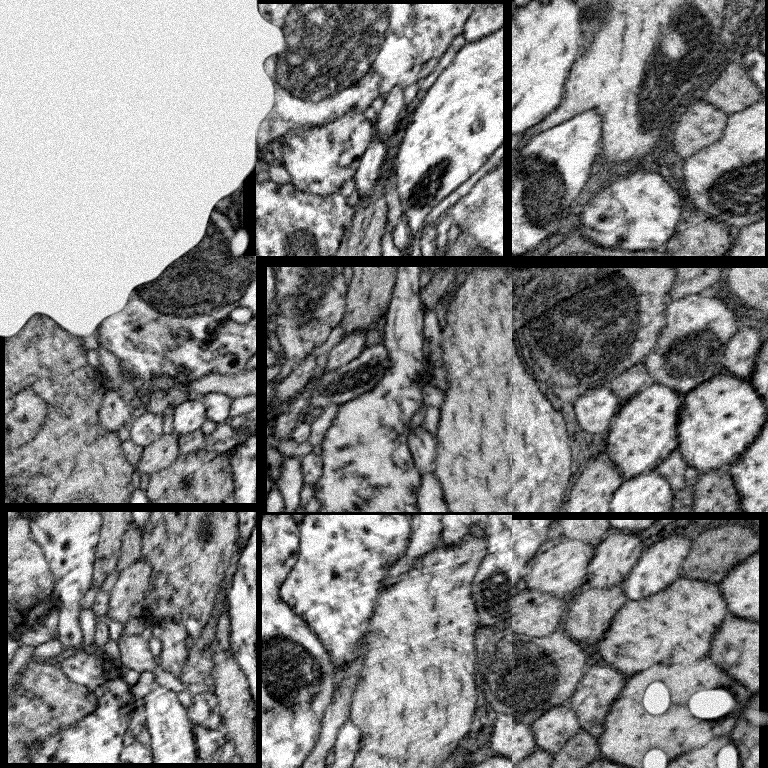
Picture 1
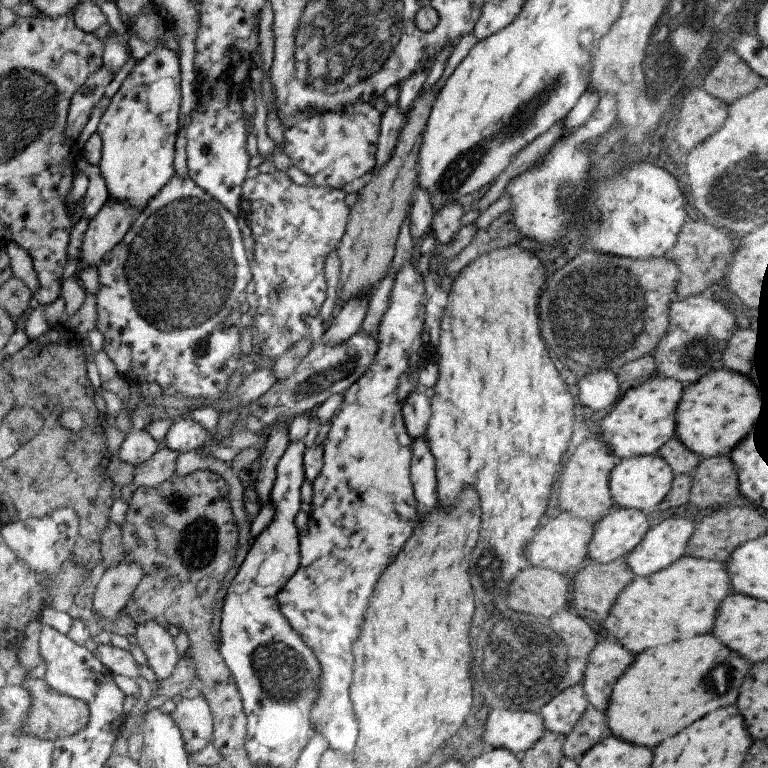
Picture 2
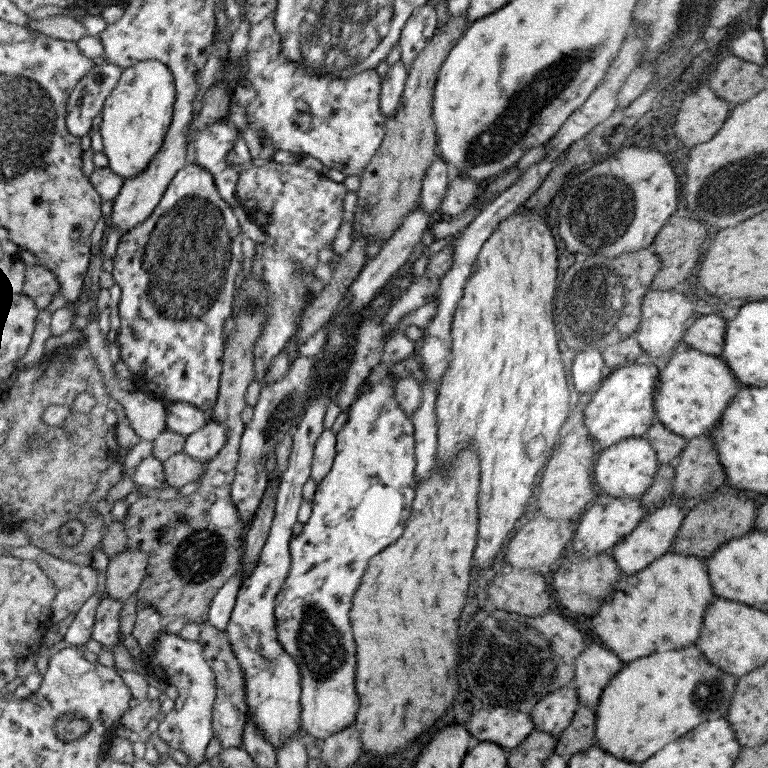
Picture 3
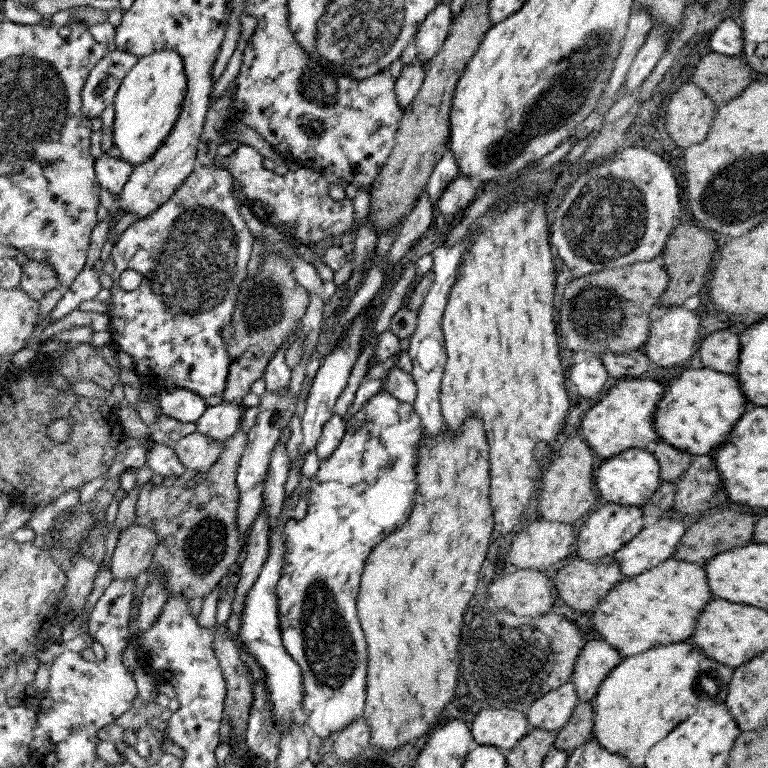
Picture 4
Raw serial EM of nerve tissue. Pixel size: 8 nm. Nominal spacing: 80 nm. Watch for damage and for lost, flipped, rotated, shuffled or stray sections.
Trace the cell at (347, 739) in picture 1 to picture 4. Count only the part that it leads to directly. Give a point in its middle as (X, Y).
(366, 490)

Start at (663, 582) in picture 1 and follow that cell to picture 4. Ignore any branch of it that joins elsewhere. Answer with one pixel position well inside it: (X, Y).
(655, 543)

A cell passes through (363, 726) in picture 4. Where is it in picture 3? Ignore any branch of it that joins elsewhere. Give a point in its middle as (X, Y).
(341, 752)

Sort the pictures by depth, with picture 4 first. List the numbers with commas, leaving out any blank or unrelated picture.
4, 3, 2, 1

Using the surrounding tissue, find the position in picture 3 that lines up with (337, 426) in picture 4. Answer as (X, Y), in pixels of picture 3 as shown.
(333, 437)

